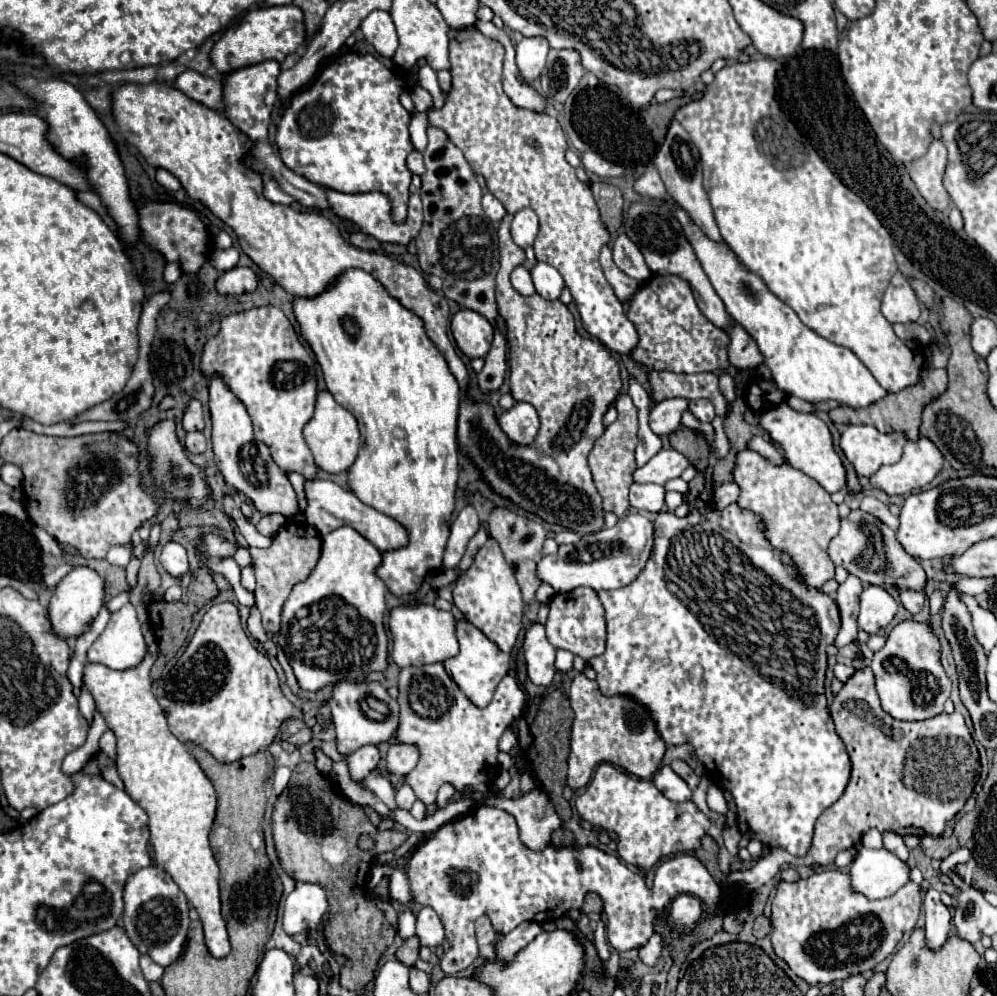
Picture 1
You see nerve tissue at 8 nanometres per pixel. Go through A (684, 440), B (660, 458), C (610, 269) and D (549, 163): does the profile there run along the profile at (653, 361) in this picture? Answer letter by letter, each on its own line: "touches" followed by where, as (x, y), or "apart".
A: apart
B: apart
C: touches (636, 292)
D: touches (634, 327)

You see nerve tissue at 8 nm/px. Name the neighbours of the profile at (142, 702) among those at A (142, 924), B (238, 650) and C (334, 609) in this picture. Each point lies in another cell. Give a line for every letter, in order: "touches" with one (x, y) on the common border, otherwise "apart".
A: touches (174, 882)
B: touches (165, 716)
C: apart

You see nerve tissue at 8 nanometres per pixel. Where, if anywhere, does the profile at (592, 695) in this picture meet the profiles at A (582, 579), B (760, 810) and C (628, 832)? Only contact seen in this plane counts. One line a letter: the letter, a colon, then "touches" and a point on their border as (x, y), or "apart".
A: apart
B: touches (636, 701)
C: touches (617, 768)

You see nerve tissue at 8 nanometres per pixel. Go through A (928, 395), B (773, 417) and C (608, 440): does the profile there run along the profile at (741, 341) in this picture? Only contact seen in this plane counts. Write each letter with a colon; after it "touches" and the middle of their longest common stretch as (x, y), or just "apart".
A: apart
B: apart
C: apart

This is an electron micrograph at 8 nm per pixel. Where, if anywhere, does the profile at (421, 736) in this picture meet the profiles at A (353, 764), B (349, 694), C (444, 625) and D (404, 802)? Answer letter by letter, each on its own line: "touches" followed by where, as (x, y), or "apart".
A: apart
B: touches (398, 719)
C: touches (422, 664)
D: touches (411, 788)

